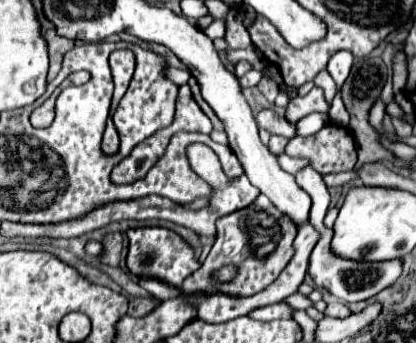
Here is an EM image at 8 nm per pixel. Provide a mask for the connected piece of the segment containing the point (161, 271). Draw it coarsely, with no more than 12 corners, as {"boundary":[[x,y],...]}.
{"boundary":[[158,226],[128,230],[126,266],[180,288],[200,268],[192,246]]}

